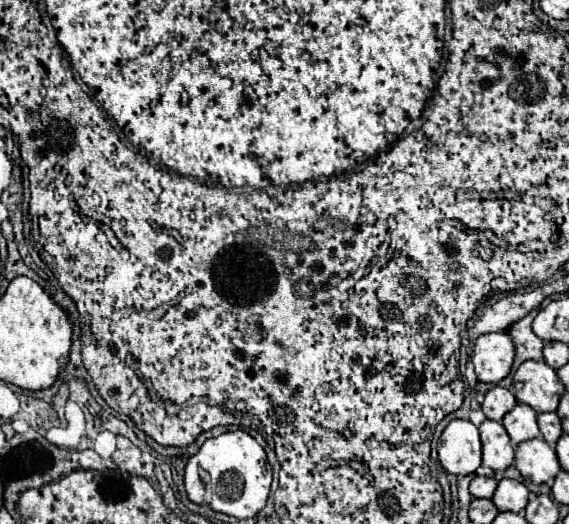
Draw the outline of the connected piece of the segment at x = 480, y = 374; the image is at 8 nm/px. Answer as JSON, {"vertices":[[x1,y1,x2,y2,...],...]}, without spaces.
{"vertices":[[506,332,482,334,472,352,472,366,478,382,496,384,510,374,514,360,514,342]]}

